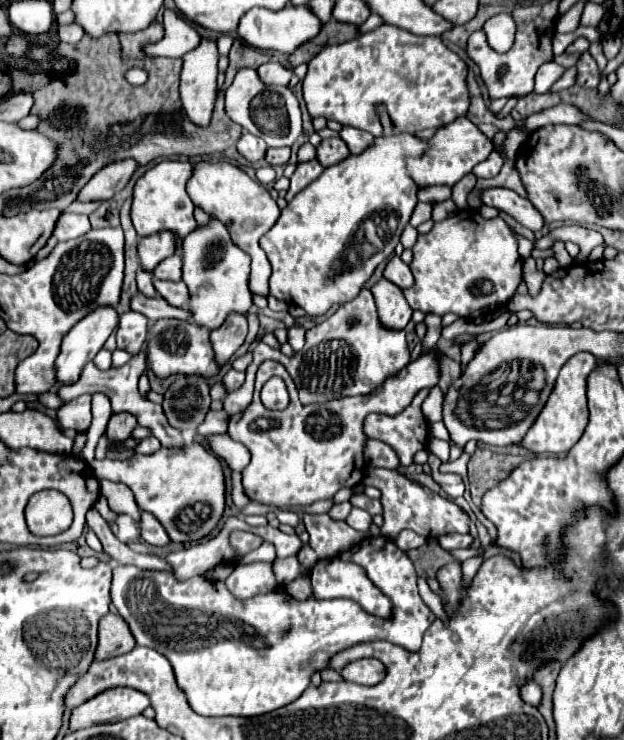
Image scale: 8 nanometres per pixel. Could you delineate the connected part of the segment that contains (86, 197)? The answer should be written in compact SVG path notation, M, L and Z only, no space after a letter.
M121 160L105 166L99 170L79 192L79 202L103 202L109 200L113 194L117 194L135 172L137 162L135 160Z

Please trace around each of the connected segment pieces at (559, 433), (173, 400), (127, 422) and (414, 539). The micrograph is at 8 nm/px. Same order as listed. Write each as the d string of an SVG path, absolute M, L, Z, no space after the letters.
M579 352L565 362L547 404L543 406L543 410L537 416L537 420L533 422L533 426L527 430L525 438L517 444L519 448L525 448L533 454L567 454L575 446L575 442L581 438L581 434L589 422L585 380L587 380L587 374L595 368L595 364L597 364L597 360L589 352Z
M179 376L165 392L163 410L173 428L197 428L209 410L209 386L195 376Z
M127 412L113 414L107 424L107 438L109 440L125 440L133 432L135 426L137 426L137 422L135 422L133 414L127 414Z
M409 530L401 532L401 534L395 538L395 544L397 544L401 550L417 548L417 546L421 546L421 544L425 544L425 542L427 542L425 538L421 538L419 534L415 534L415 532L409 532Z

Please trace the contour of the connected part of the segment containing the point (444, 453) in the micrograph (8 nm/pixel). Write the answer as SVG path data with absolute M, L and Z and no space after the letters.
M432 438L428 447L442 462L448 462L450 452L450 444L448 441Z

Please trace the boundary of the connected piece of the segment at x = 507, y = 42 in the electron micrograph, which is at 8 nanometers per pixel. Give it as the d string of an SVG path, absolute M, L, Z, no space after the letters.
M497 14L493 18L489 18L483 26L489 44L499 50L505 52L509 50L509 46L513 44L513 34L515 34L515 20L511 18L511 14Z

